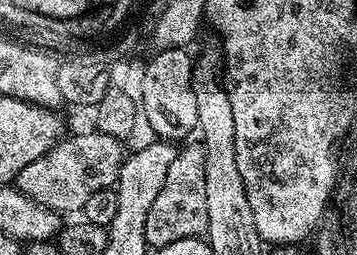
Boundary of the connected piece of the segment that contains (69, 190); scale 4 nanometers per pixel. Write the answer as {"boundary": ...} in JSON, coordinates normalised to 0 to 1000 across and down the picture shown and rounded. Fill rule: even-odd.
{"boundary":[[[272,510],[249,514],[230,518],[221,533],[188,529],[162,553],[154,580],[134,588],[134,604],[101,620],[101,635],[78,635],[78,651],[56,667],[45,710],[53,749],[157,835],[218,839],[227,835],[235,792],[258,776],[258,761],[294,737],[319,737],[347,624],[345,553]]]}

